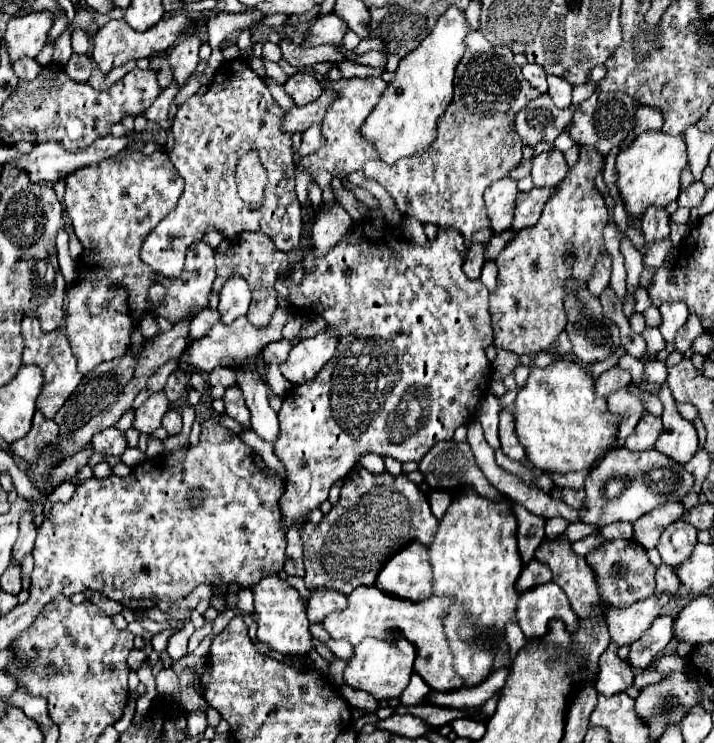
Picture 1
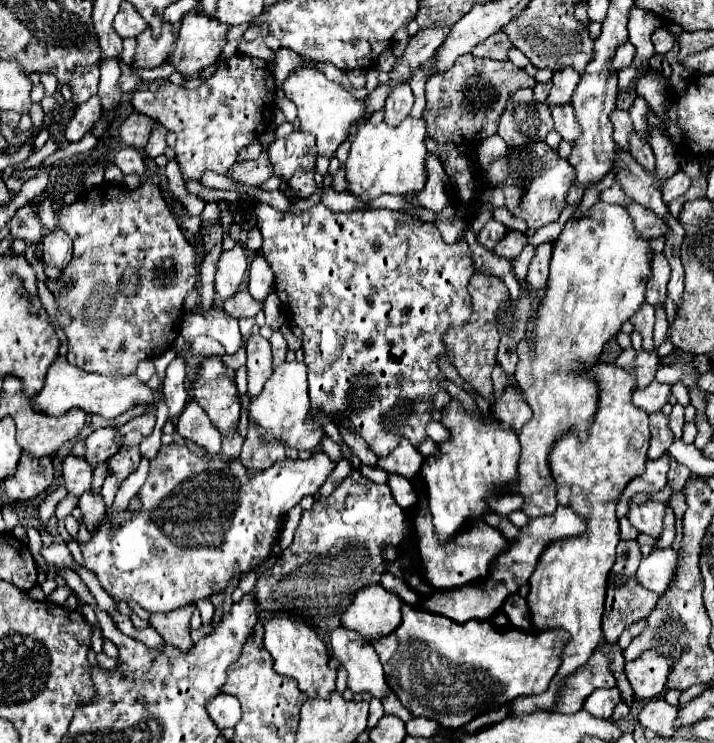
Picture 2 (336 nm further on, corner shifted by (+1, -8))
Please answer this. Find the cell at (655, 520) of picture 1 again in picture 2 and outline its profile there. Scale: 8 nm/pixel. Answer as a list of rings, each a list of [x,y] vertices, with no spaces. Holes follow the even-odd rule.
[[[650,500],[640,506],[632,506],[628,512],[628,520],[638,532],[648,534],[652,538],[658,538],[662,532],[664,514],[666,514],[666,504]]]

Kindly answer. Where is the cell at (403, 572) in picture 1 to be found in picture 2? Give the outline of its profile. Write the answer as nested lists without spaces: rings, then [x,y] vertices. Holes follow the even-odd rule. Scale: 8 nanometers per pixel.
[[[382,584],[364,586],[342,614],[342,626],[358,630],[370,642],[372,638],[386,636],[400,626],[402,606],[404,600]]]

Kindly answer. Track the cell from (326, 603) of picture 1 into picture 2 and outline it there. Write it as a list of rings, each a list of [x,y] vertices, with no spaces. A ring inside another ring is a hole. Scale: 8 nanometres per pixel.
[[[338,626],[336,630],[330,632],[330,648],[332,648],[332,656],[336,660],[340,660],[340,664],[348,670],[348,688],[352,692],[362,692],[362,690],[368,690],[372,696],[380,698],[382,704],[384,704],[384,714],[390,714],[390,716],[398,716],[402,718],[404,722],[412,718],[412,714],[402,706],[402,702],[398,700],[398,696],[388,688],[386,684],[386,678],[384,678],[384,672],[382,672],[382,664],[380,664],[380,658],[376,654],[376,650],[372,648],[370,642],[366,642],[360,632],[352,632],[344,626]]]

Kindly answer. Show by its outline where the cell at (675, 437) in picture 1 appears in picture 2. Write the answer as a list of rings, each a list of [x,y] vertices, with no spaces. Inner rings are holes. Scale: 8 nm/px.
[[[670,454],[666,456],[660,456],[658,460],[648,460],[646,462],[646,470],[644,474],[636,476],[630,480],[630,484],[624,488],[622,492],[622,500],[620,504],[616,506],[616,516],[618,519],[628,514],[628,500],[638,494],[638,492],[658,492],[660,488],[666,486],[666,474],[668,474],[668,468],[670,468]]]

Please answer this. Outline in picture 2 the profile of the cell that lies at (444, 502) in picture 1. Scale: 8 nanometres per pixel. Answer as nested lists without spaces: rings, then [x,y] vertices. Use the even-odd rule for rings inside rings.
[[[390,474],[390,478],[388,478],[388,486],[392,488],[394,500],[396,500],[402,508],[412,510],[412,508],[416,508],[416,506],[418,506],[420,494],[418,494],[416,486],[414,486],[410,480],[404,480],[404,476]]]

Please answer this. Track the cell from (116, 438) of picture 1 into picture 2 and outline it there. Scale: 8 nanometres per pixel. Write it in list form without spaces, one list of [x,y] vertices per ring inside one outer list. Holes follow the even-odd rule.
[[[66,456],[62,460],[62,478],[72,496],[82,496],[92,486],[92,466],[82,456]]]

